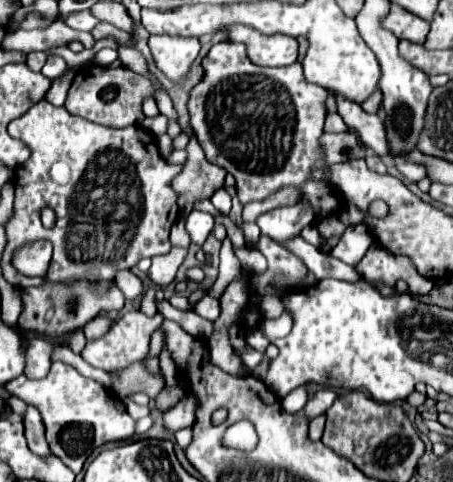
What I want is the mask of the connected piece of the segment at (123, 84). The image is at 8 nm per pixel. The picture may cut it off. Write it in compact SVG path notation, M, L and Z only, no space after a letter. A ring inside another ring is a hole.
M86 66L76 72L72 86L68 90L68 98L64 108L70 114L82 116L96 124L126 128L126 126L142 126L142 100L146 96L154 96L152 82L140 74L134 74L128 68L106 68L106 66Z

